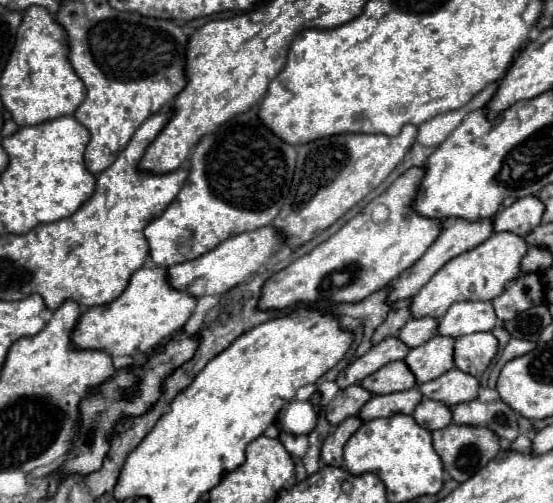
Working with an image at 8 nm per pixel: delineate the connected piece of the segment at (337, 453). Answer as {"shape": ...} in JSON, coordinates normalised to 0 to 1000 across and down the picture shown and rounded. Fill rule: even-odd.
{"shape":[[[627,829],[620,841],[606,849],[606,857],[588,873],[580,889],[580,913],[591,924],[602,928],[620,928],[620,889],[631,877],[631,869],[649,853],[656,837],[649,829]]]}

